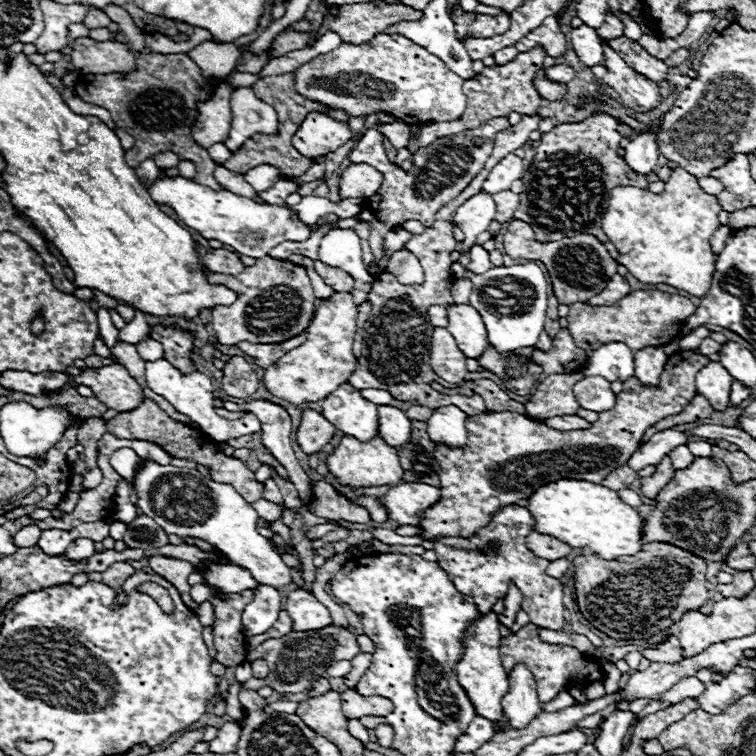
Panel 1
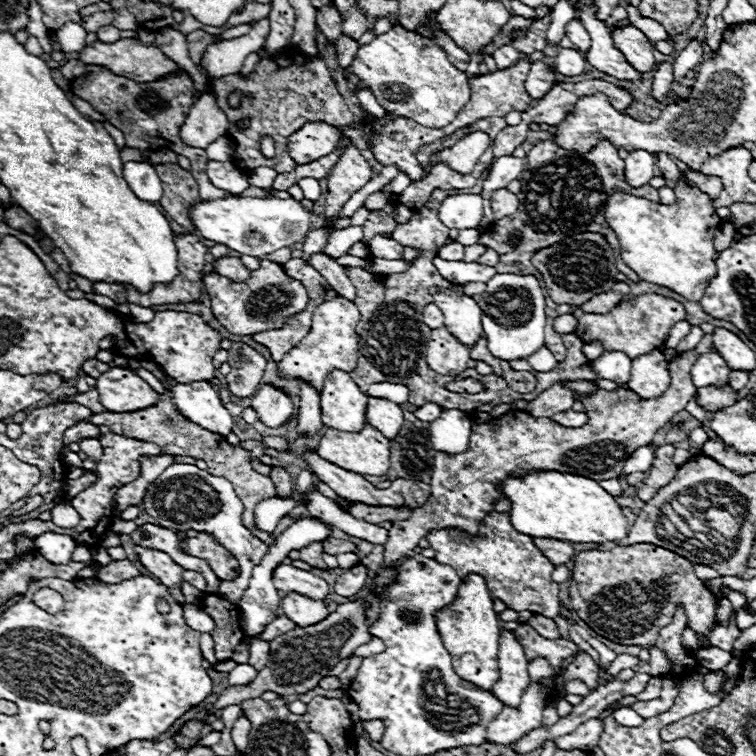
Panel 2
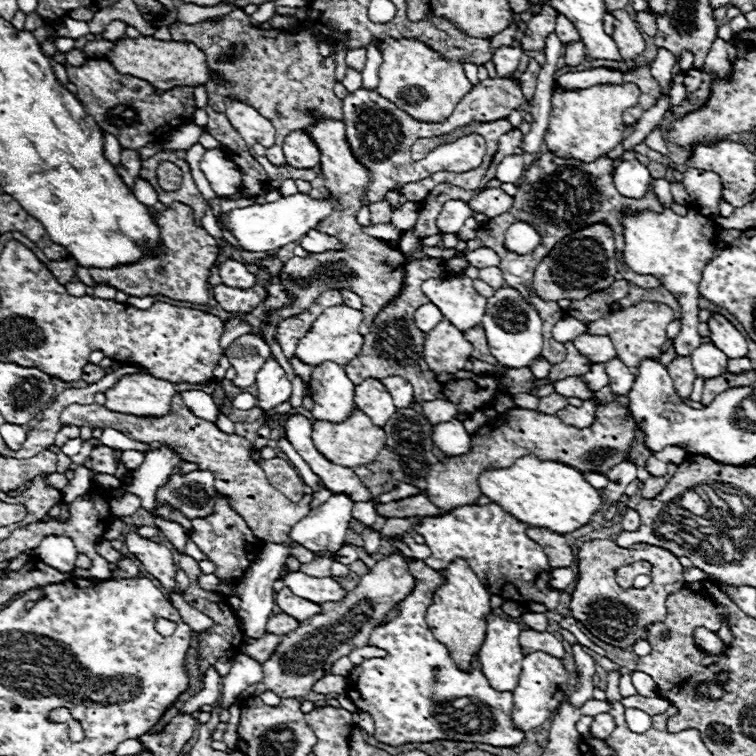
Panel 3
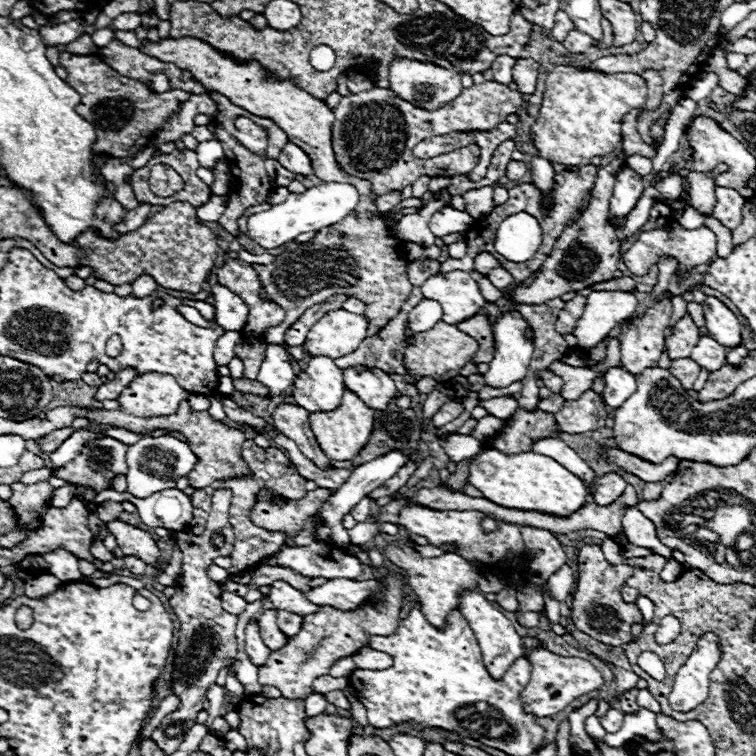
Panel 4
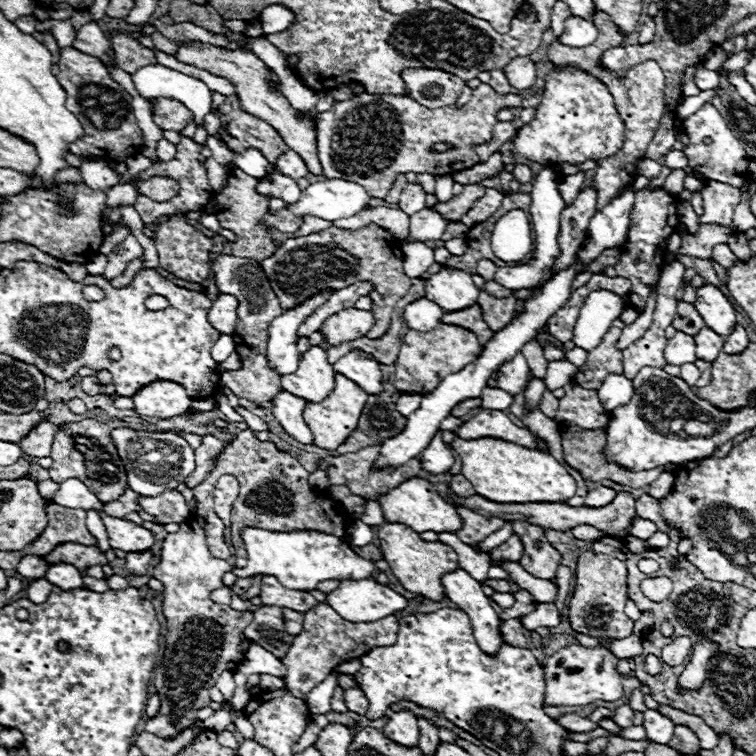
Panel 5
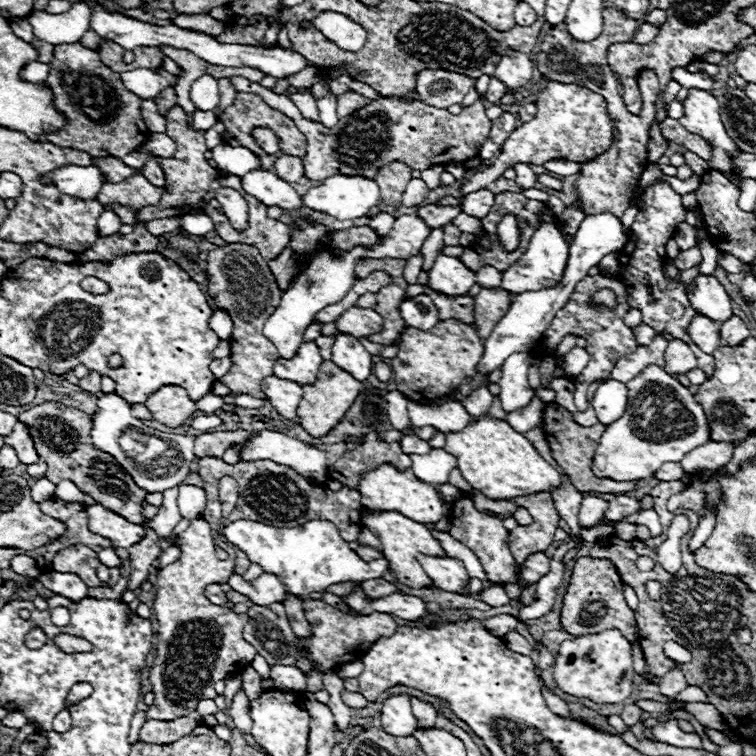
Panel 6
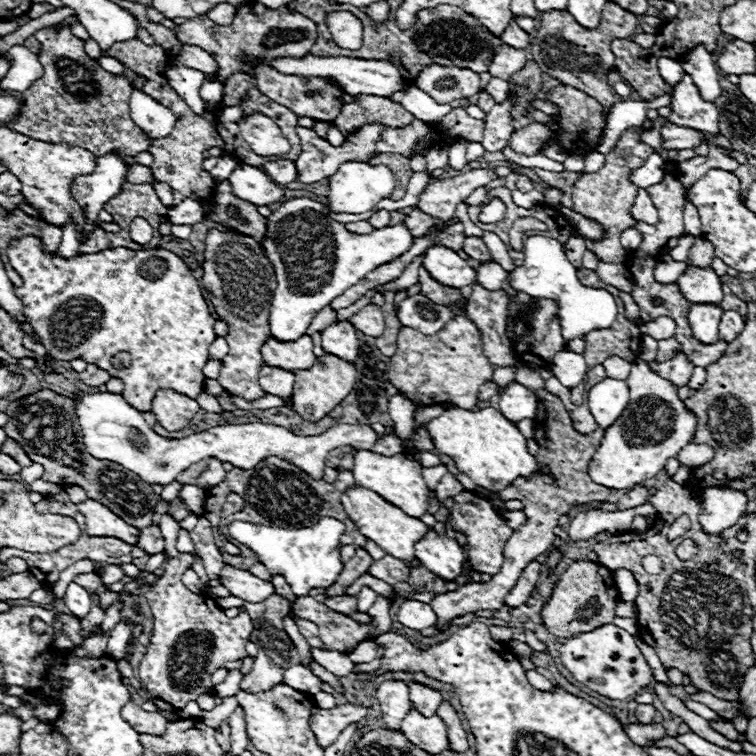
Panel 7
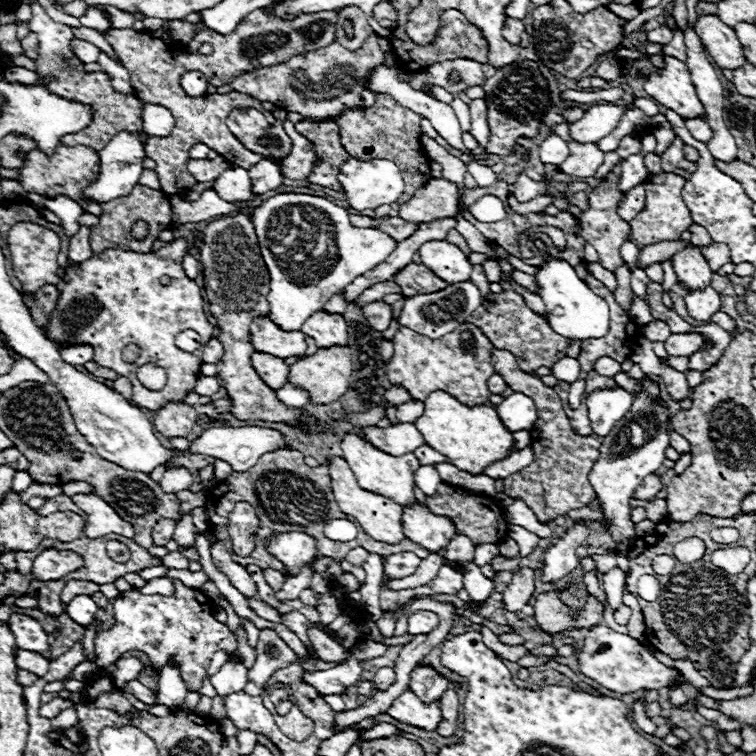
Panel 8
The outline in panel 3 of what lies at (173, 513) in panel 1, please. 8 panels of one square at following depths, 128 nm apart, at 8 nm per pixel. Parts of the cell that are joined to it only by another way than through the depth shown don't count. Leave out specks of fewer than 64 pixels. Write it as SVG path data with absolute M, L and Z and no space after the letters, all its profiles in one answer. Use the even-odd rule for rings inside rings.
M192 472L186 476L174 474L168 484L156 492L156 500L178 506L190 520L212 514L216 502L214 476L210 472ZM302 572L286 574L286 580L278 580L278 588L290 588L296 596L324 604L324 602L340 602L348 592L334 578L312 578Z

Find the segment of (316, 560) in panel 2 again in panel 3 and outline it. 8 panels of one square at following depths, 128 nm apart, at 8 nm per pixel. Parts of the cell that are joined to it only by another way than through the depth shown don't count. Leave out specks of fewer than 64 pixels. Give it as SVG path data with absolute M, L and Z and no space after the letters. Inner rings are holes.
M176 394L172 398L170 414L166 414L162 418L140 418L140 416L132 416L132 414L112 412L112 410L100 406L100 404L90 404L90 406L70 404L68 408L62 410L60 424L62 426L114 428L114 430L118 430L118 432L122 432L128 438L134 438L138 442L176 444L186 462L194 462L198 466L198 470L208 470L208 472L216 474L216 490L230 498L230 504L234 506L234 510L246 520L246 524L250 526L250 530L258 538L264 538L264 542L290 544L292 546L290 548L292 556L296 556L300 562L312 562L314 560L312 550L306 550L304 546L296 546L288 538L292 526L296 522L300 522L300 518L308 516L312 496L306 494L300 502L292 502L284 494L280 494L274 486L270 486L270 482L266 480L266 474L262 472L262 468L252 462L252 458L250 458L250 446L252 444L246 438L238 436L238 434L226 434L216 424L194 416L184 406L180 394Z

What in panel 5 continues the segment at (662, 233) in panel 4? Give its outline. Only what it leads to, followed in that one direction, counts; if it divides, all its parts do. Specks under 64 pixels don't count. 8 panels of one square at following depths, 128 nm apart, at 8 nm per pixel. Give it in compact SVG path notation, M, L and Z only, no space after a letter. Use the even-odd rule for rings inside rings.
M702 224L700 232L696 236L682 236L682 246L678 254L690 254L698 258L710 258L712 248L716 244L726 242L730 236L730 228L716 226L716 224Z

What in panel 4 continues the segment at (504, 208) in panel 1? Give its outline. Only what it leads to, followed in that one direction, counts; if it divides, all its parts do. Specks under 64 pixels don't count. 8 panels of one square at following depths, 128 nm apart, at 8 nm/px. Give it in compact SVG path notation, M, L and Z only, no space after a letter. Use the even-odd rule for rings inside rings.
M482 186L482 188L468 190L468 192L464 194L466 212L468 212L472 218L484 218L484 216L488 216L488 214L494 210L492 194L494 194L494 188L492 188L492 186Z

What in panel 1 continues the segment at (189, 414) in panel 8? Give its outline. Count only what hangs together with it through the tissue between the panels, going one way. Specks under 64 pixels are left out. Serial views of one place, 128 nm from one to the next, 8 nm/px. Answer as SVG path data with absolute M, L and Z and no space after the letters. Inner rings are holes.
M120 364L96 368L96 370L84 368L82 374L76 376L74 380L76 384L90 386L96 398L116 412L134 410L140 402L144 402L142 386Z

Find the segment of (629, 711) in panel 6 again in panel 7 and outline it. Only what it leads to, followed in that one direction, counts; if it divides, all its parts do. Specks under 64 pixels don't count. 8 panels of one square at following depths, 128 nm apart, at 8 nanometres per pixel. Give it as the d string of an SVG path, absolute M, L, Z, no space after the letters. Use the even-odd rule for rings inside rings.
M638 704L638 708L636 708L636 718L638 718L642 724L650 724L650 722L656 718L656 708L650 706L650 704Z

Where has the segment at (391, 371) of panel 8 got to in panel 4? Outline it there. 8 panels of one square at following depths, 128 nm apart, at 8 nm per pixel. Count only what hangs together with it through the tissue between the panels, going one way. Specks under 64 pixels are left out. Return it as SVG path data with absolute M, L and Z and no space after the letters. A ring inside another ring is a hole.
M440 320L432 330L424 332L424 334L410 336L408 350L404 352L404 368L408 370L408 374L416 382L424 376L432 376L438 382L442 382L442 380L448 380L452 376L458 376L462 366L466 362L470 362L476 352L478 352L478 342L474 338L460 332L456 326L446 324L446 322Z

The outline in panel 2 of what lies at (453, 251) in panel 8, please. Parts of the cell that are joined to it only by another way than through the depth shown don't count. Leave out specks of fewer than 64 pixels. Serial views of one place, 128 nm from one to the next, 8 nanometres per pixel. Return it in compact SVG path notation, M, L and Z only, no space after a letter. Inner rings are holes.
M454 284L448 290L436 290L436 286L430 290L434 296L434 304L440 306L446 328L466 346L472 346L480 336L484 336L480 318L482 310L478 302L472 296L466 296L462 284Z

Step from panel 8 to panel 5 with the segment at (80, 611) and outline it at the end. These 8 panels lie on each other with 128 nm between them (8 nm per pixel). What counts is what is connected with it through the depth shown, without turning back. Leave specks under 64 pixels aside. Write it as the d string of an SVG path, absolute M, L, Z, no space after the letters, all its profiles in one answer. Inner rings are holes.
M52 564L44 576L52 586L60 588L60 590L78 590L78 588L84 588L84 582L82 582L82 574L78 568L70 566L70 564Z

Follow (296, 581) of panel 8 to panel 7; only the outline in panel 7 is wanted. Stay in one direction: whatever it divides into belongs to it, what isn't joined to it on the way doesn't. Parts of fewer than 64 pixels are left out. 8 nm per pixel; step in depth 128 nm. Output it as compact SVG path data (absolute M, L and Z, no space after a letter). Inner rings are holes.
M272 594L272 598L266 598L264 602L256 602L256 604L244 604L242 606L252 622L254 622L254 630L250 634L250 640L256 642L256 646L260 648L258 650L258 656L254 658L254 666L252 670L242 678L242 684L240 688L244 692L252 692L252 694L258 694L258 692L264 692L264 690L270 690L272 686L276 686L278 682L282 682L282 674L288 666L294 666L296 662L300 662L300 654L296 652L292 640L288 638L288 634L284 632L284 626L282 626L282 618L290 614L290 602L288 598L280 596L280 594Z

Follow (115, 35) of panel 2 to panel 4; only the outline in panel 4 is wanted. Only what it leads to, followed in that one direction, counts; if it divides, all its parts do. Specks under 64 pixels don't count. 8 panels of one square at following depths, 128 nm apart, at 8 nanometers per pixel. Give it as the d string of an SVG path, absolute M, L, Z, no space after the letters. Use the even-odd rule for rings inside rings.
M128 12L128 14L120 14L118 18L114 18L112 26L116 30L136 30L140 24L140 12Z

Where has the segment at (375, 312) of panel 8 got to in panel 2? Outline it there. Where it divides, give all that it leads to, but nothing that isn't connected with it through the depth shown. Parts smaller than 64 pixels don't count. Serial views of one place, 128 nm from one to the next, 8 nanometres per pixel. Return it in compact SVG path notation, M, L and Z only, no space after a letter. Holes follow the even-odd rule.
M342 296L320 304L312 316L312 330L308 332L308 336L278 362L280 372L290 378L304 378L306 382L312 382L318 390L322 390L324 378L330 370L336 368L352 372L358 360L358 334L356 334L358 322L360 322L358 306Z

